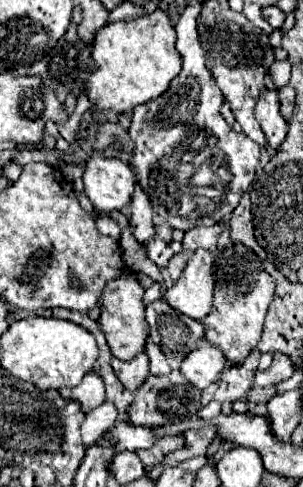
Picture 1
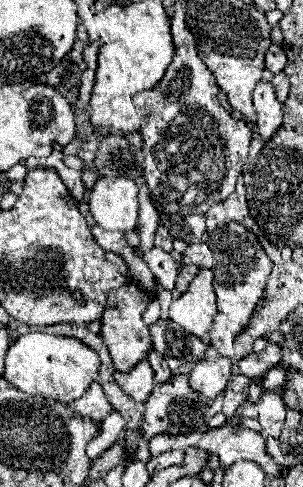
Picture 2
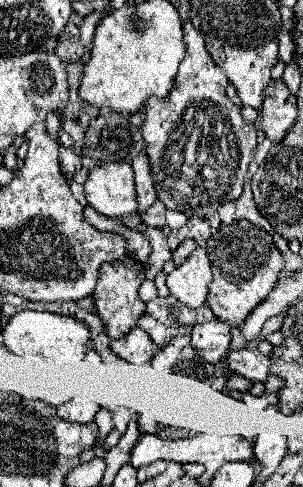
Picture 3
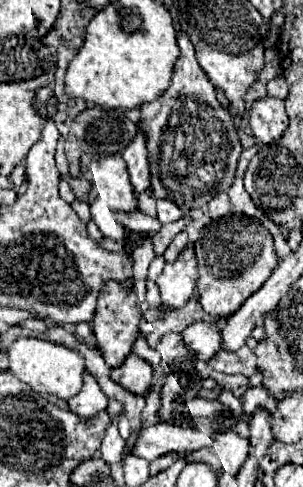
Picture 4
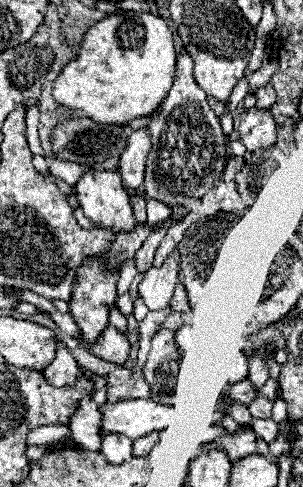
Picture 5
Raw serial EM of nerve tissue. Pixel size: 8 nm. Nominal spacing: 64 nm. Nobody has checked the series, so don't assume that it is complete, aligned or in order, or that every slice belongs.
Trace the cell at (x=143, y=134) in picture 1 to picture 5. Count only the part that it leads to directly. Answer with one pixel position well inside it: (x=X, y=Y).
(x=186, y=154)

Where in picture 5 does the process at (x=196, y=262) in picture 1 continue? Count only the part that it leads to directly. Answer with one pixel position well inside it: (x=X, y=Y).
(x=157, y=288)

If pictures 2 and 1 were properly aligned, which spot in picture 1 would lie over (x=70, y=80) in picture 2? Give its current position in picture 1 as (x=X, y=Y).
(x=64, y=66)

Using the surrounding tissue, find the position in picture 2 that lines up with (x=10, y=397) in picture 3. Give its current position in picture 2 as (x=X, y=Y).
(x=21, y=394)

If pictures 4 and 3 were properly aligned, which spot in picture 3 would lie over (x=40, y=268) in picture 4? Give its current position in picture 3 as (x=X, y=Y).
(x=36, y=246)

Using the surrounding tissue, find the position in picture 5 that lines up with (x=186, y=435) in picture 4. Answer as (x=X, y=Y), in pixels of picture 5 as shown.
(x=167, y=413)

